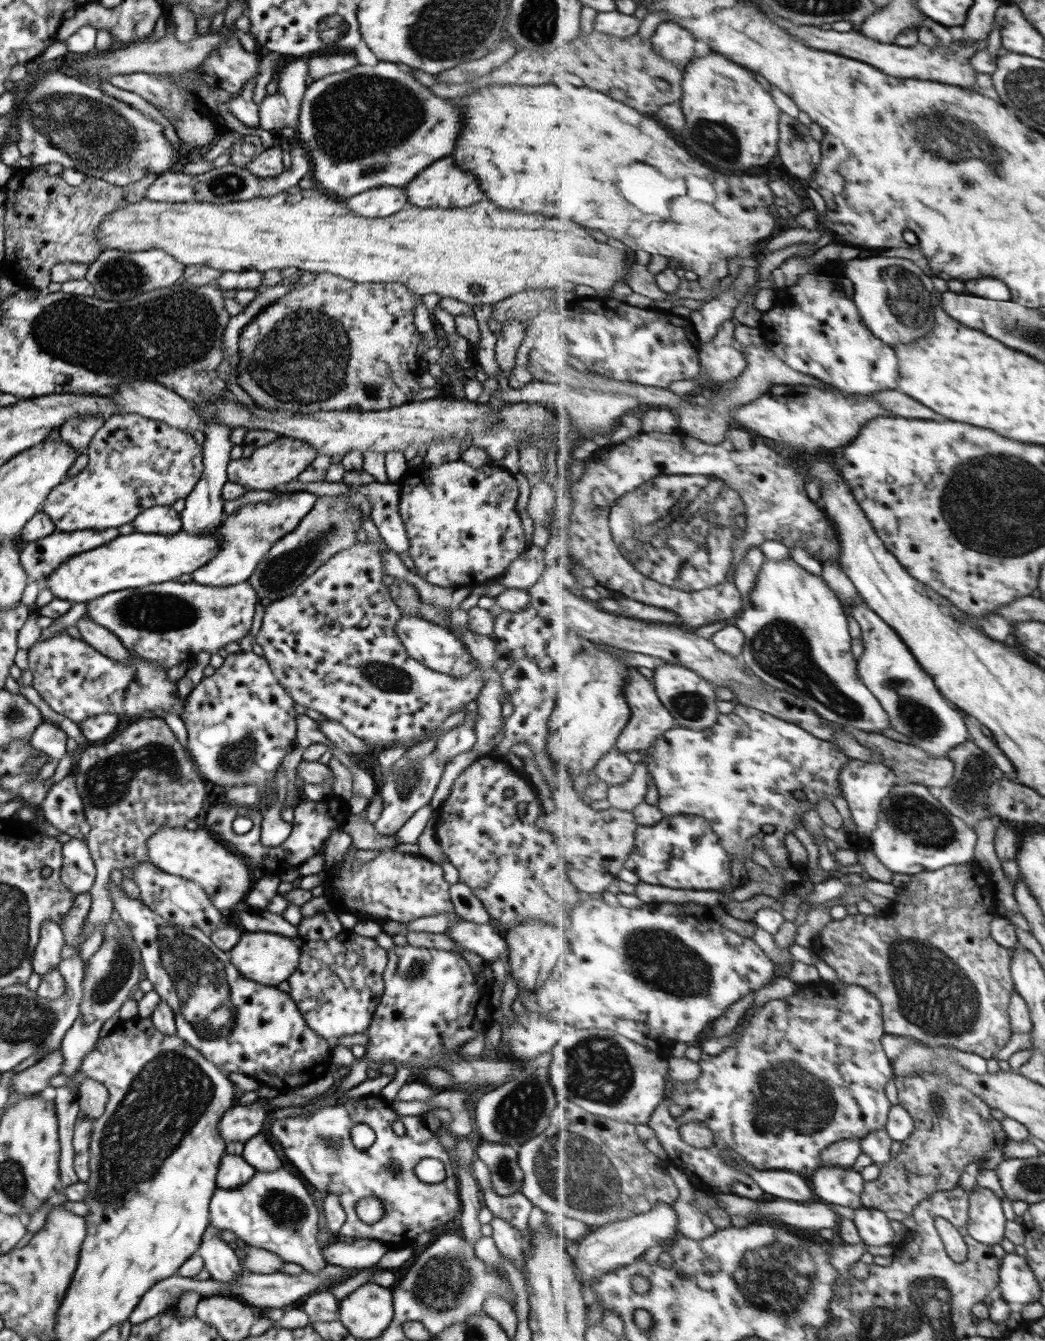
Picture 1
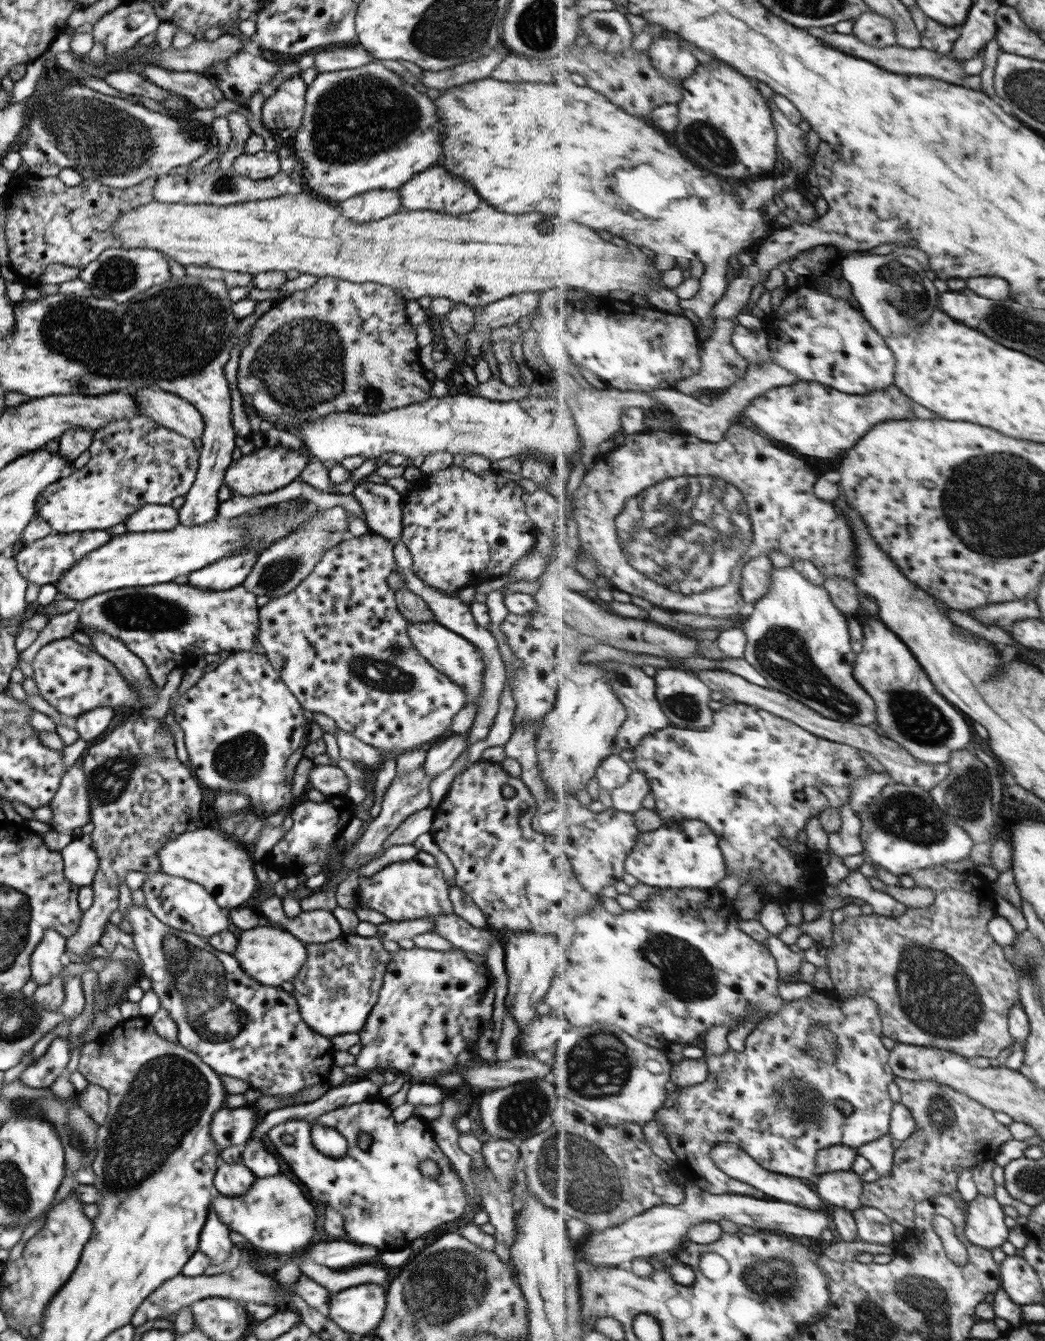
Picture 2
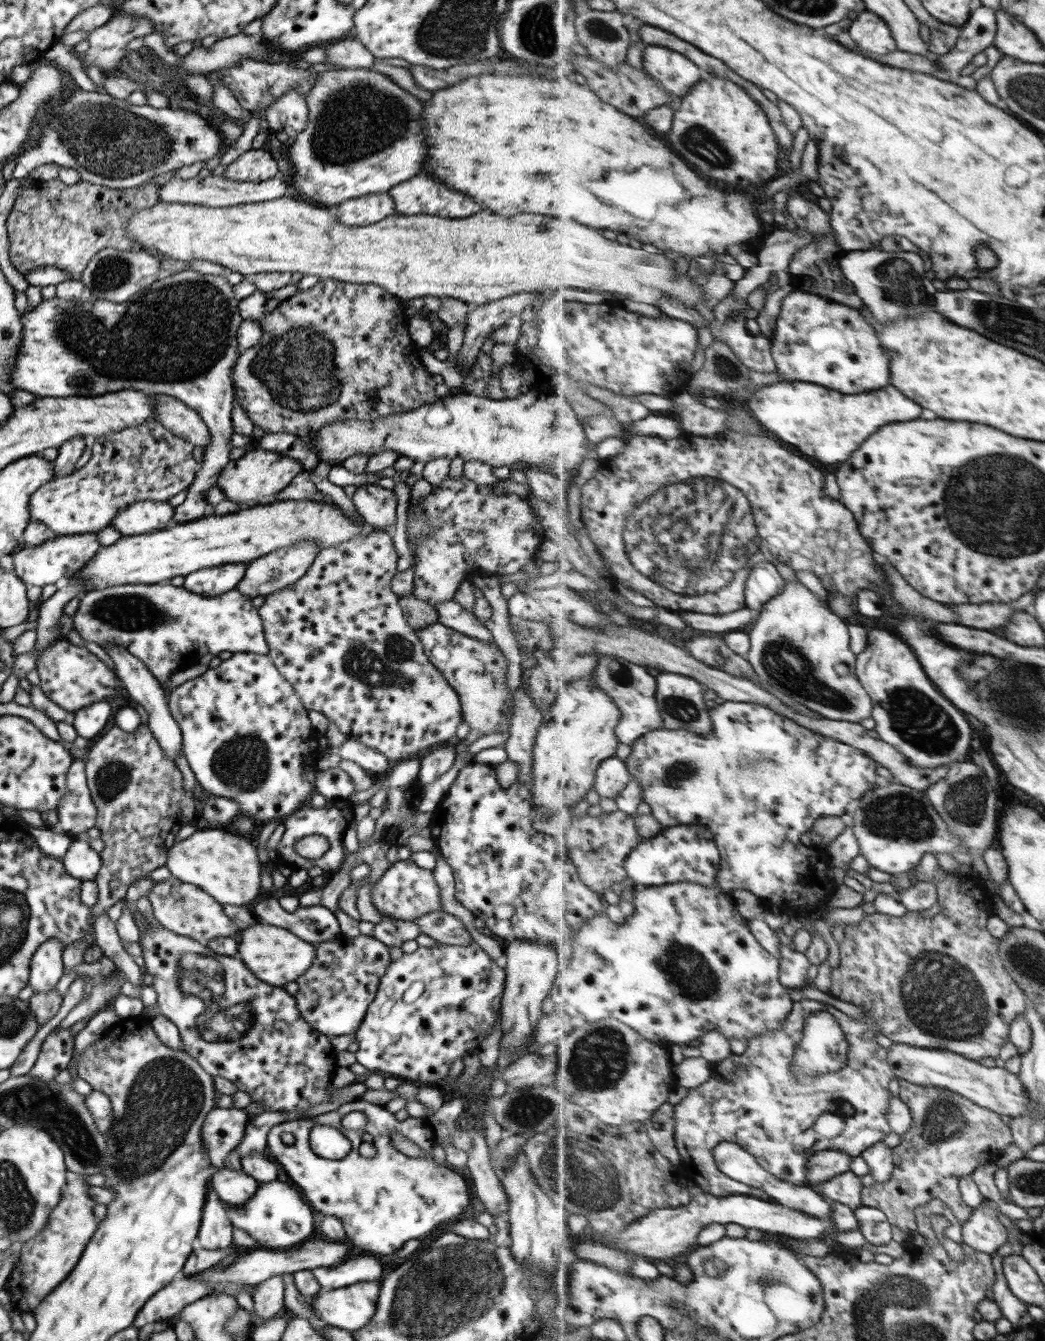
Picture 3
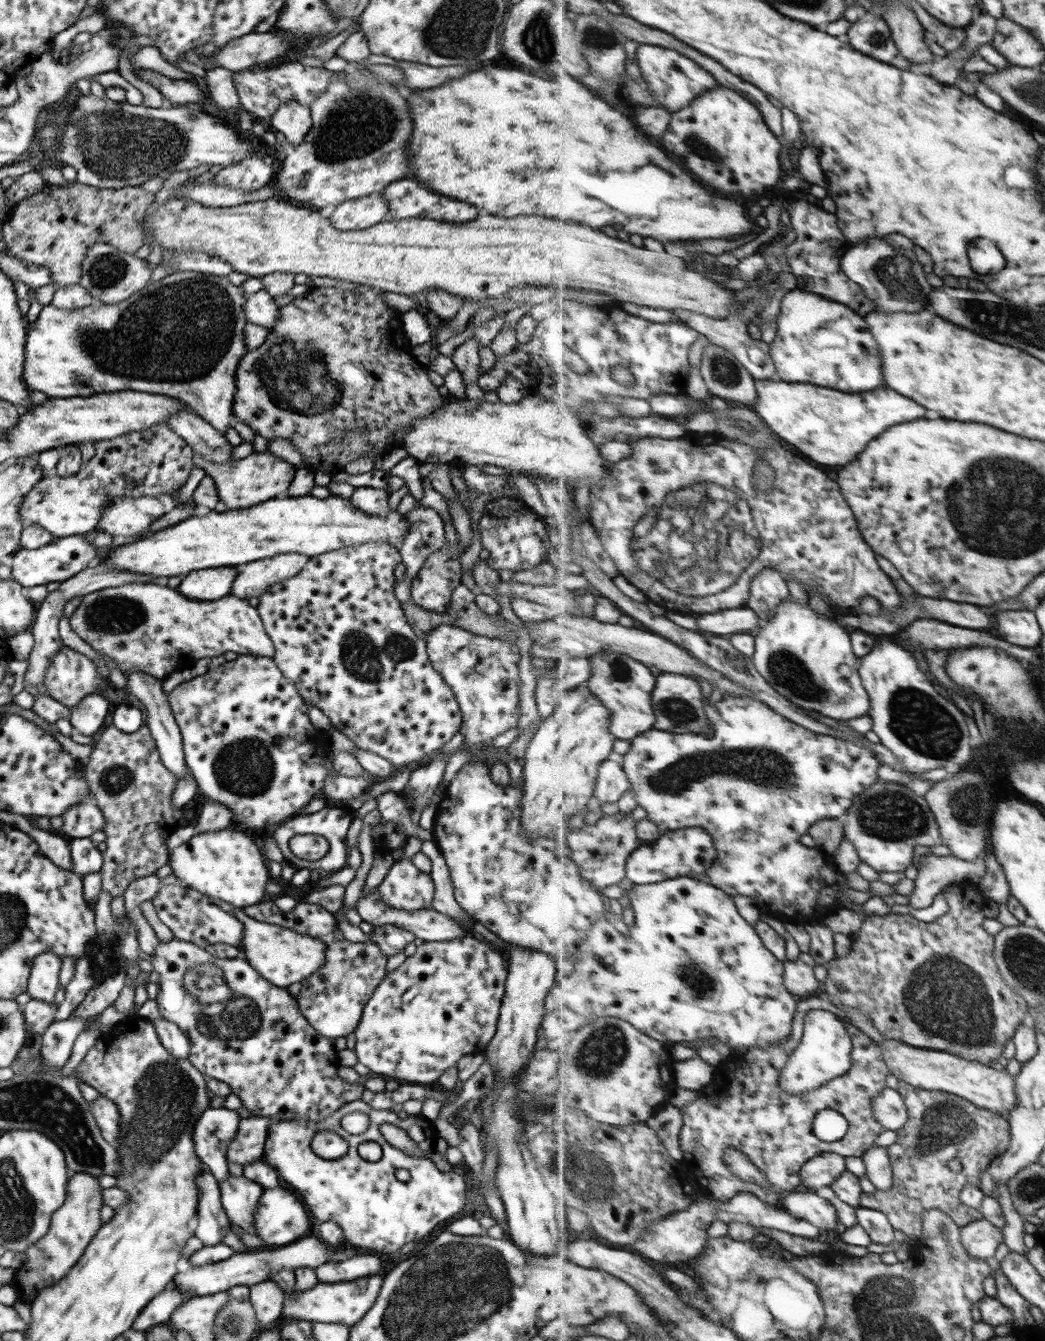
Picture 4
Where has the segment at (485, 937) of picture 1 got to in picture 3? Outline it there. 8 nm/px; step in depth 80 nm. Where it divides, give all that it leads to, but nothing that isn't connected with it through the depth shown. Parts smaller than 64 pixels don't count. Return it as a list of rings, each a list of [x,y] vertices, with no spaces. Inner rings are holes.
[[[441,910],[419,916],[412,922],[418,926],[421,934],[441,944],[463,946],[475,943],[459,919]]]

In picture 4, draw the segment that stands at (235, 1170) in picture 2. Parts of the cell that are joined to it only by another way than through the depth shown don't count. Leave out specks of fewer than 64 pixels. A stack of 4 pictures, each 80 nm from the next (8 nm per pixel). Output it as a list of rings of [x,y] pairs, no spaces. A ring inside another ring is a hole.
[[[227,1174],[227,1179],[217,1181],[220,1192],[220,1205],[230,1224],[239,1226],[247,1234],[254,1234],[253,1215],[255,1205],[261,1197],[261,1186],[241,1177]]]

